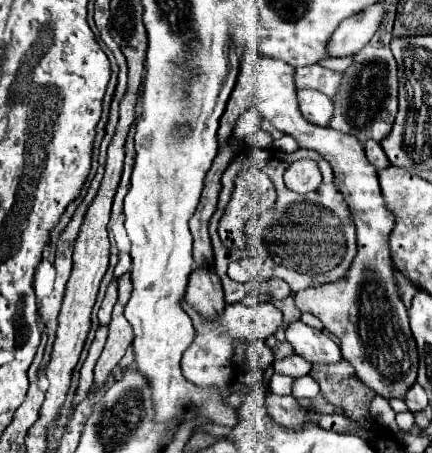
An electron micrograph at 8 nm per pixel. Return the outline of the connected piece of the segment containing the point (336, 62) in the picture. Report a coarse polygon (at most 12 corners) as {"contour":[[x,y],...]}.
{"contour":[[352,57],[324,59],[320,65],[332,71],[350,67]]}

